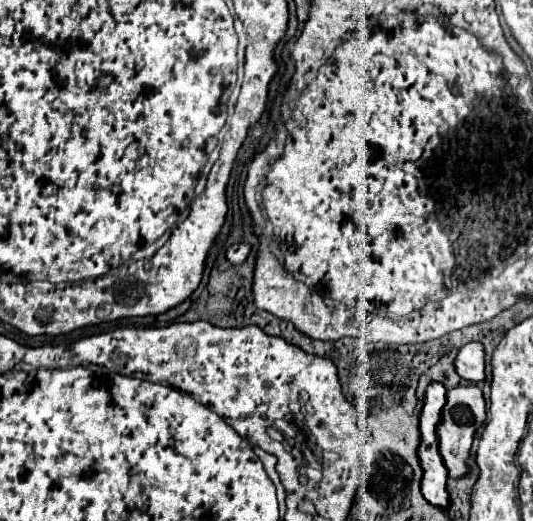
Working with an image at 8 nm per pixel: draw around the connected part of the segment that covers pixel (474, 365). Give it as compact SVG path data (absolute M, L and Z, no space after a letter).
M468 343L458 351L456 357L456 371L462 379L472 383L484 381L484 345L482 343Z

